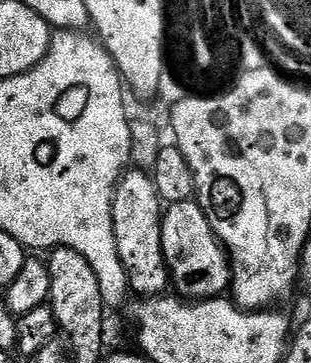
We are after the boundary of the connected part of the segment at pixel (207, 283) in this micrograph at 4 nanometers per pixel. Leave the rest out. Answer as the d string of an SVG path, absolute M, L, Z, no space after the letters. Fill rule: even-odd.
M196 199L187 202L175 202L164 209L161 218L161 233L163 234L163 258L169 271L169 278L176 295L181 298L198 300L216 300L224 297L231 288L231 265L229 255L221 241L217 239L215 230L211 230L211 222L197 205Z

